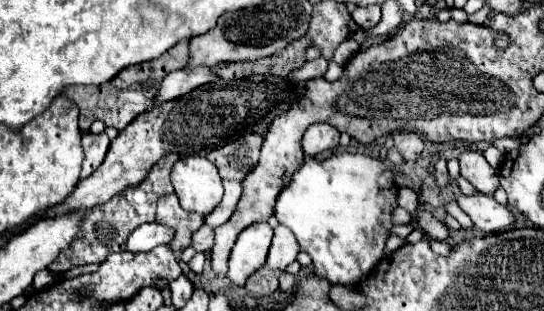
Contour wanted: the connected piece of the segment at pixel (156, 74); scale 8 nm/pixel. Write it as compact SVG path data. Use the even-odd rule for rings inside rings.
M180 41L176 43L172 49L168 49L162 57L154 59L154 61L146 61L146 63L138 63L132 65L128 69L122 69L114 79L110 79L108 83L102 85L72 85L64 89L64 95L68 99L72 99L78 109L80 109L80 129L82 133L86 133L92 125L92 121L100 119L104 121L108 127L116 127L118 131L122 131L130 121L134 121L140 113L148 111L154 107L154 97L160 89L162 79L174 71L174 69L182 69L188 65L190 59L190 51L188 51L190 41Z

